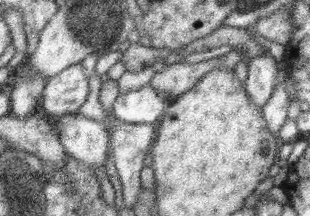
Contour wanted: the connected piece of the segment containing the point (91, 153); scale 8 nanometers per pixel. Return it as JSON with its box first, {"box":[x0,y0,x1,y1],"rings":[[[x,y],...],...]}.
{"box":[54,113,110,170],"rings":[[[78,113],[55,117],[54,120],[71,156],[92,170],[105,165],[110,136],[103,122]]]}

